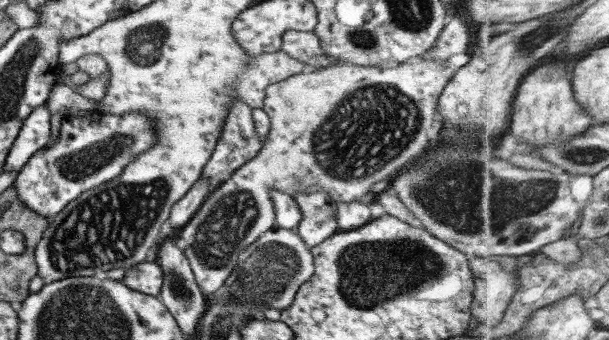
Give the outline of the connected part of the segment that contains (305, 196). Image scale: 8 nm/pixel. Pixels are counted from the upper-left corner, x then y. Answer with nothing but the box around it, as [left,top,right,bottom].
[293,191,339,248]

